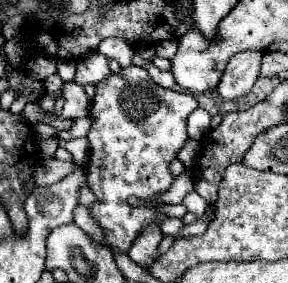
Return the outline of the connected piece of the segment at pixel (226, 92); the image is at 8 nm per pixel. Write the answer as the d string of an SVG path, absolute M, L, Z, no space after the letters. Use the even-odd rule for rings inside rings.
M244 51L228 61L218 85L218 93L222 99L236 99L252 89L260 75L262 55L262 51Z

